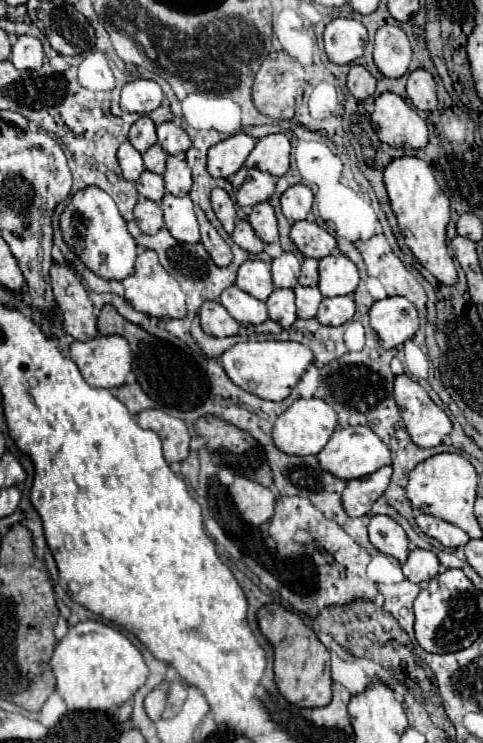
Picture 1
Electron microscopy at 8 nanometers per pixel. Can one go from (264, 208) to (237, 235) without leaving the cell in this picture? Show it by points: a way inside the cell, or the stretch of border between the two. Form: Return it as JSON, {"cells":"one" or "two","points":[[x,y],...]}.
{"cells":"two","points":[[247,219],[254,232],[256,232],[256,236],[259,236],[260,240],[263,240],[265,244]]}

